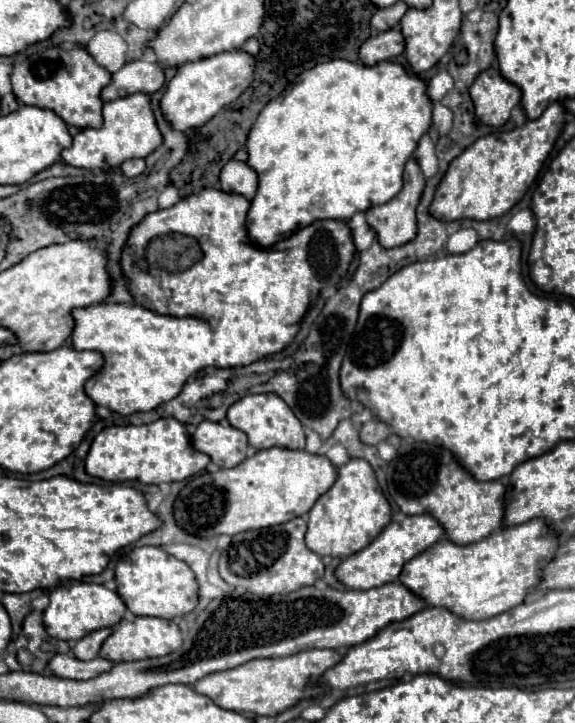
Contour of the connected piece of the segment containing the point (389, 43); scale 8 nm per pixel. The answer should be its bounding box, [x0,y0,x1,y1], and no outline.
[360,28,404,64]

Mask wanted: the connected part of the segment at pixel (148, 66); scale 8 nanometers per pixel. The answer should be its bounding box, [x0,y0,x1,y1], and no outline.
[102,60,166,102]

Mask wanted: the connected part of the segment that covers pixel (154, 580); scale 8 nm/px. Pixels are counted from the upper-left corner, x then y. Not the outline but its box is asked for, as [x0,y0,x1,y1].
[116,546,198,620]

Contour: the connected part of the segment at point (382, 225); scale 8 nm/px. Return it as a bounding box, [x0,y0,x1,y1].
[366,158,424,248]

